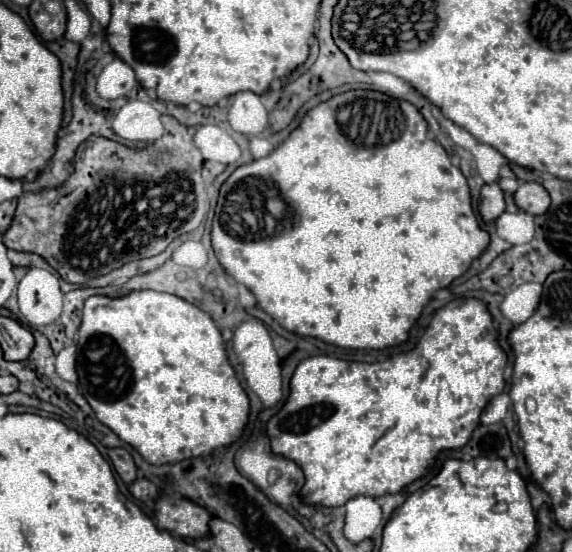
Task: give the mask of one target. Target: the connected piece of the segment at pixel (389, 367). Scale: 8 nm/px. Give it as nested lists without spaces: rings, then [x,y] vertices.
[[[456,298],[452,302],[448,302],[446,306],[438,308],[428,324],[428,328],[424,330],[424,334],[420,336],[418,344],[410,350],[410,352],[402,352],[402,354],[394,354],[389,356],[384,362],[348,362],[348,360],[340,360],[334,356],[310,356],[306,360],[302,360],[292,378],[290,378],[290,396],[284,402],[284,406],[268,420],[266,424],[266,432],[270,438],[270,448],[274,454],[286,456],[290,460],[294,460],[302,472],[304,472],[304,486],[298,492],[300,500],[304,504],[310,506],[344,506],[350,498],[354,496],[384,496],[384,494],[396,494],[400,490],[404,490],[404,486],[408,486],[410,482],[414,482],[416,478],[424,476],[428,472],[428,468],[434,464],[434,458],[440,450],[446,448],[462,448],[466,446],[466,442],[472,436],[472,430],[478,426],[480,414],[484,412],[488,400],[496,394],[500,394],[504,390],[504,366],[506,366],[506,354],[502,352],[502,348],[496,342],[496,330],[492,326],[492,316],[488,314],[486,306],[476,300],[476,298]]]

